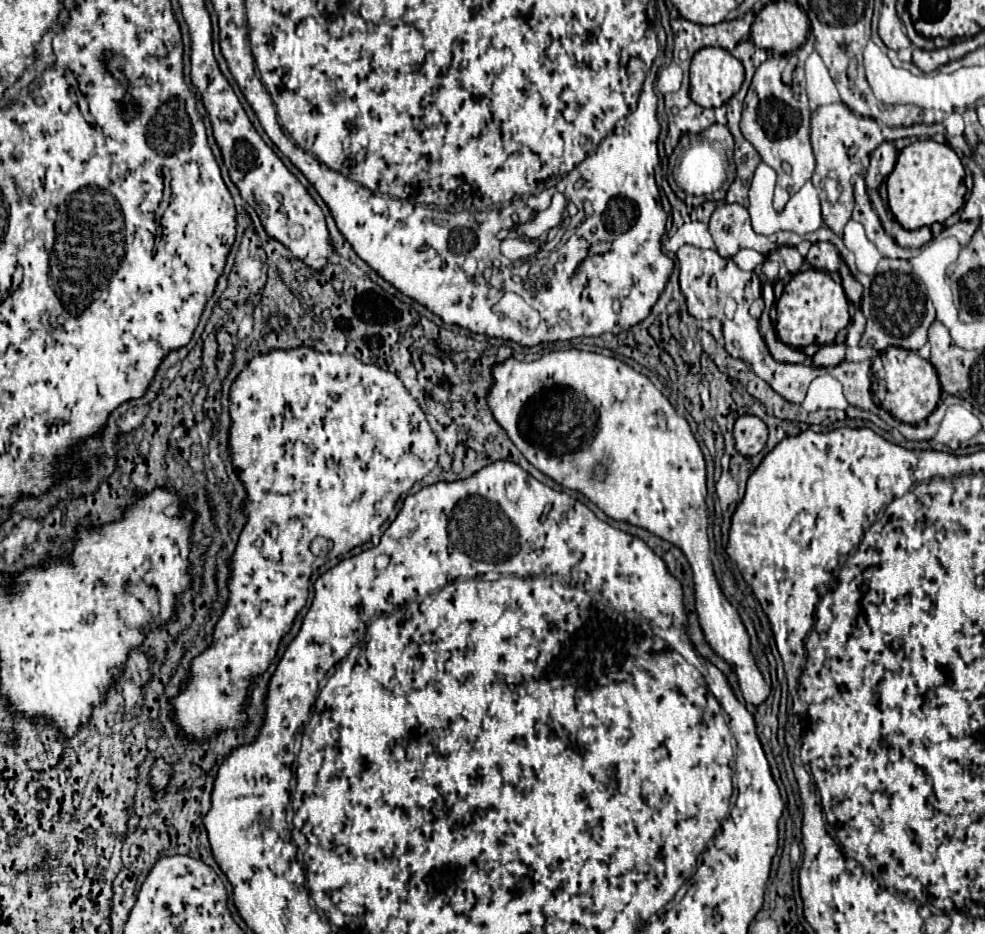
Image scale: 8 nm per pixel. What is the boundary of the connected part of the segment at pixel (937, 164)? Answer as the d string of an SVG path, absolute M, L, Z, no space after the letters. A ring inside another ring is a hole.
M918 139L900 151L894 169L886 179L886 187L888 207L904 229L930 227L932 223L944 223L962 207L966 195L964 167L946 143Z

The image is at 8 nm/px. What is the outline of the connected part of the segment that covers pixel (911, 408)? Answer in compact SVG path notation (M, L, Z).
M888 347L872 361L872 393L876 401L902 423L916 425L924 421L938 405L940 381L930 361L902 347Z

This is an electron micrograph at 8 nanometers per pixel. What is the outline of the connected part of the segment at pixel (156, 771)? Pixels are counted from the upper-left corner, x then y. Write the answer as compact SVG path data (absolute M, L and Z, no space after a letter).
M158 759L152 769L152 789L156 791L156 795L164 795L170 777L172 777L172 767L164 759Z

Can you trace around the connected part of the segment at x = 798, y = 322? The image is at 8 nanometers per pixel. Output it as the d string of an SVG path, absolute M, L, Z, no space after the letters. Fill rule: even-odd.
M816 269L792 275L792 279L784 285L782 297L776 303L776 311L778 337L796 349L804 349L806 345L832 343L836 339L836 333L850 323L848 299L842 285L836 283L828 273Z

